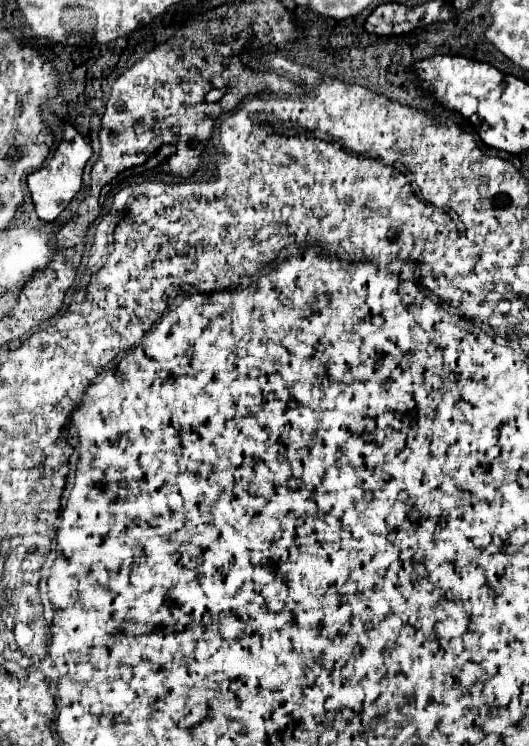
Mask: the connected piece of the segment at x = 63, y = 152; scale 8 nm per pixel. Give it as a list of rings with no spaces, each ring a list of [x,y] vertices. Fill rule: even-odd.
[[[63,122],[63,138],[57,144],[55,154],[52,155],[47,165],[27,178],[27,186],[31,196],[33,196],[33,204],[35,204],[35,210],[37,210],[37,216],[41,222],[53,222],[67,208],[71,198],[79,192],[81,174],[83,174],[83,168],[85,168],[91,154],[93,154],[93,150],[83,140],[83,136],[69,122]]]

